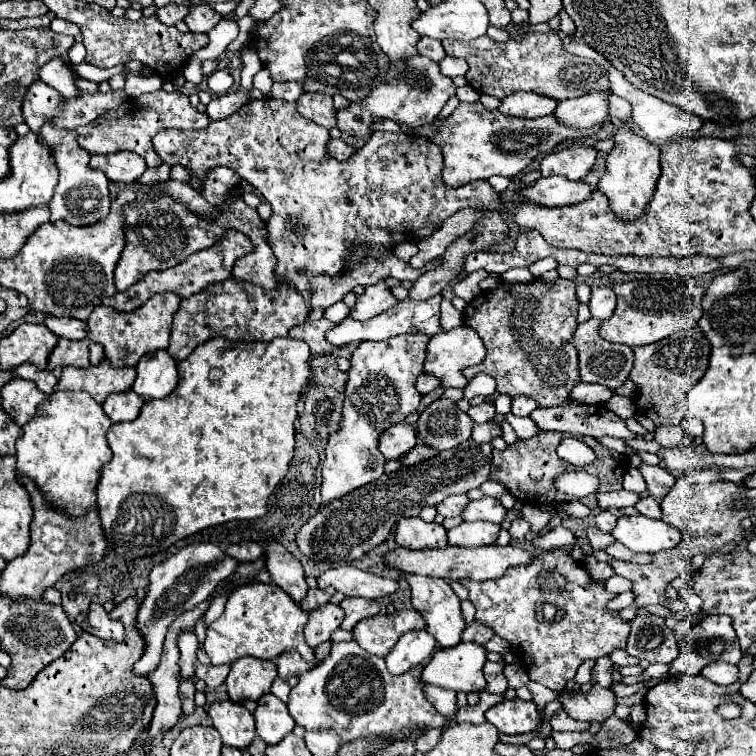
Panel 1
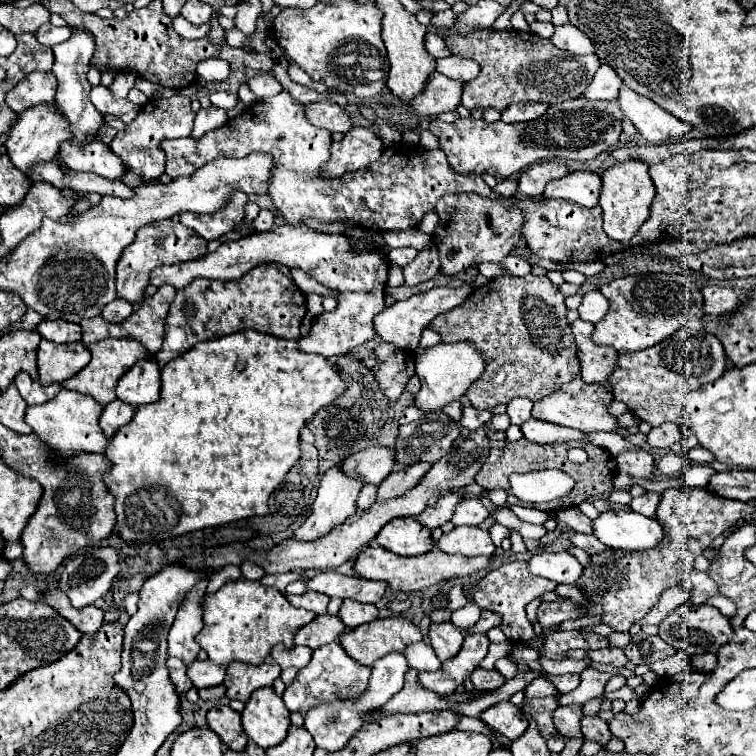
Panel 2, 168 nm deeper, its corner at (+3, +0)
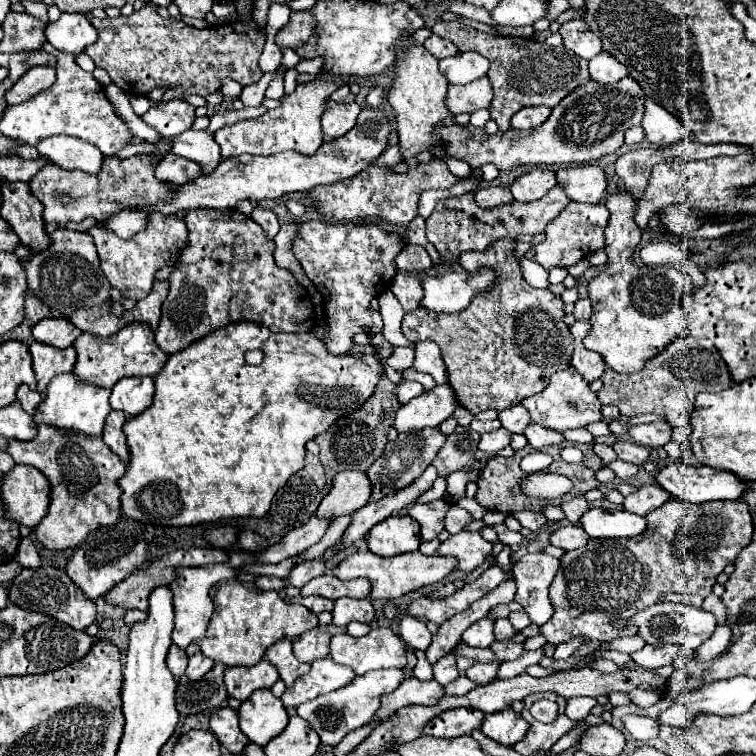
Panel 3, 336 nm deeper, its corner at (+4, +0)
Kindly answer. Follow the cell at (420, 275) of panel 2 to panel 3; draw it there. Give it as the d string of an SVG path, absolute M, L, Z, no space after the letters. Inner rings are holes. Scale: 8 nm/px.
M398 271L394 281L392 281L392 293L398 297L402 309L406 313L418 309L420 301L422 301L422 283L418 279L416 273L404 273L404 271Z

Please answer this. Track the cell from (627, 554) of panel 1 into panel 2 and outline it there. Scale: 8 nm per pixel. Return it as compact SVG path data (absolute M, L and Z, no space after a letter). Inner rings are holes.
M573 533L571 535L571 543L583 551L587 551L589 555L595 555L595 553L601 553L601 551L607 551L609 547L603 545L595 535L583 535L583 533Z

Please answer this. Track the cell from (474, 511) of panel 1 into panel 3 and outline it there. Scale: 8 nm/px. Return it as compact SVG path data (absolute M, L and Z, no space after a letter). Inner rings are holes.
M452 505L452 507L448 509L446 517L444 517L444 529L446 529L450 535L454 535L454 533L462 531L470 521L472 521L472 519L470 519L470 513L468 513L468 511L464 511L464 509L458 507L458 505Z

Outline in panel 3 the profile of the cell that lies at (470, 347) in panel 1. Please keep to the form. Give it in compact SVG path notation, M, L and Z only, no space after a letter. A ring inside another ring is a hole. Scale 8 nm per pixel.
M436 385L430 393L422 393L396 411L394 427L398 433L416 433L426 427L438 427L452 417L456 397L450 385Z

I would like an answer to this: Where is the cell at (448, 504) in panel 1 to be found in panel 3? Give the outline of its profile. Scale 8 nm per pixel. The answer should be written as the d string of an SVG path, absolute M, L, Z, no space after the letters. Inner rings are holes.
M438 499L430 503L414 503L410 517L420 523L420 541L432 541L444 529L444 515L450 509L450 501Z

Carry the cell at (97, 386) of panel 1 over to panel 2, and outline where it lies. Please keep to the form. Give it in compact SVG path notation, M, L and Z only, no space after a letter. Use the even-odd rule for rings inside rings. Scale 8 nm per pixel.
M129 337L127 339L105 339L99 343L93 343L93 345L89 345L89 351L91 351L89 365L83 367L79 373L75 373L75 377L69 377L67 381L63 381L61 385L71 391L79 391L83 395L91 395L101 405L107 405L109 401L115 399L115 385L133 367L133 363L149 357L145 347L139 341L129 339Z

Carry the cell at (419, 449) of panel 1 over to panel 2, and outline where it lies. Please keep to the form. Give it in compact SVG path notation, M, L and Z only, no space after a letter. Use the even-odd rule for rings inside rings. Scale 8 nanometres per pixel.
M411 465L411 469L401 469L401 471L393 471L387 479L381 481L379 485L379 493L377 493L377 501L383 501L383 499L391 499L391 497L399 497L403 495L405 491L413 489L419 479L429 471L431 465Z

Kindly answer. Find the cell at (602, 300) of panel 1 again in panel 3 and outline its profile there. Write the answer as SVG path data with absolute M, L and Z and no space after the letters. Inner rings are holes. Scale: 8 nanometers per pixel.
M578 299L576 305L574 305L574 313L572 313L576 319L590 319L592 315L592 303L588 299Z

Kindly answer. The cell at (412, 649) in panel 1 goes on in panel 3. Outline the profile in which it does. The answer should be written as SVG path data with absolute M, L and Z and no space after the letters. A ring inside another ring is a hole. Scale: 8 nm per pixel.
M402 669L370 671L370 673L350 681L350 685L336 689L334 693L328 693L328 695L316 697L314 701L306 701L306 703L298 705L298 715L310 723L310 727L320 735L322 743L338 745L348 731L354 731L358 727L362 727L364 723L368 723L380 707L380 697L384 693L392 693L404 679L406 679L406 675Z

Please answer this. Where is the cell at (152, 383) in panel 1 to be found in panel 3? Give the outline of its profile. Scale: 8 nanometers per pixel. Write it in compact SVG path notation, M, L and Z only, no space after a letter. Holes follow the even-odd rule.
M124 377L118 381L110 395L110 405L116 411L124 411L134 417L152 405L154 379L152 377Z

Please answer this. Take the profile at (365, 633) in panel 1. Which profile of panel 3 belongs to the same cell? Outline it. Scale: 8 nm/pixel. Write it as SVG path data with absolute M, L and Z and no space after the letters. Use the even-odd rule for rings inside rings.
M372 629L368 635L364 637L352 637L348 633L340 633L334 635L330 641L330 657L340 663L350 667L356 675L364 675L368 671L376 671L376 669L402 669L406 665L406 643L392 631L392 629Z

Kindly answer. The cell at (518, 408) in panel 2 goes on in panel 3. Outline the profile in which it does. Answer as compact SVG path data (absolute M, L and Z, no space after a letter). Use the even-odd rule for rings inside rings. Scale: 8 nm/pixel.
M512 405L504 411L500 411L498 419L500 419L502 427L512 433L522 433L526 429L526 425L530 423L530 417L522 405Z

